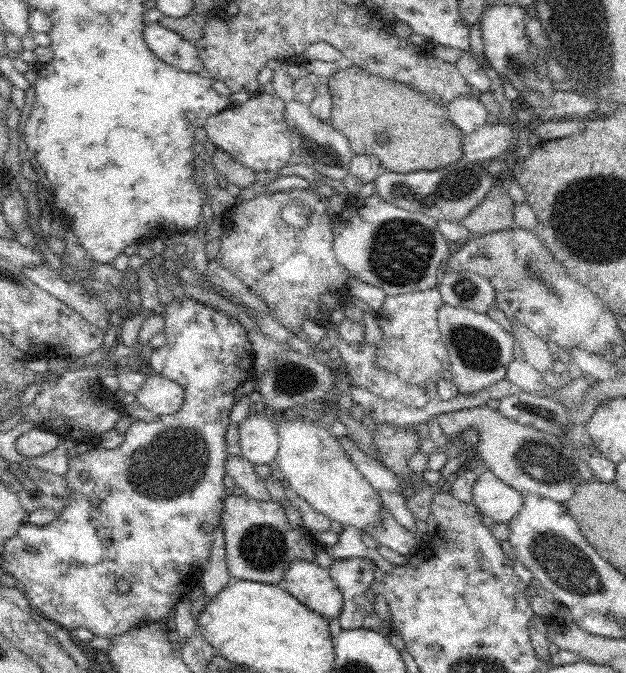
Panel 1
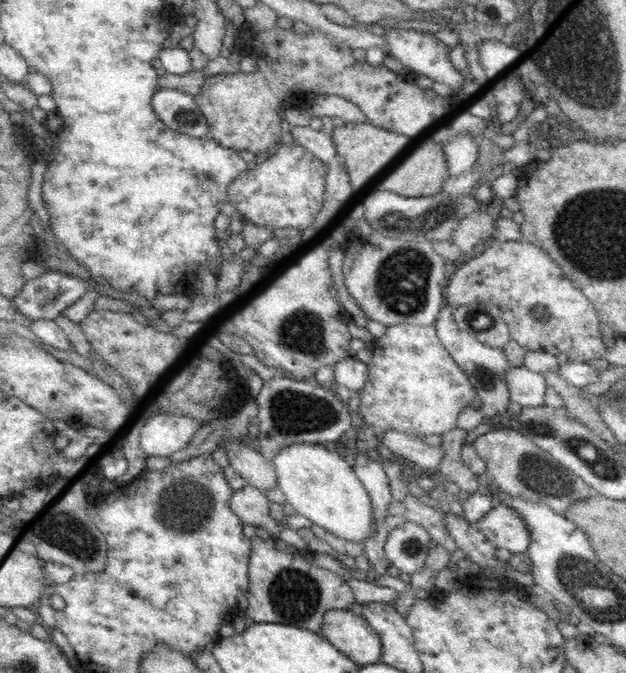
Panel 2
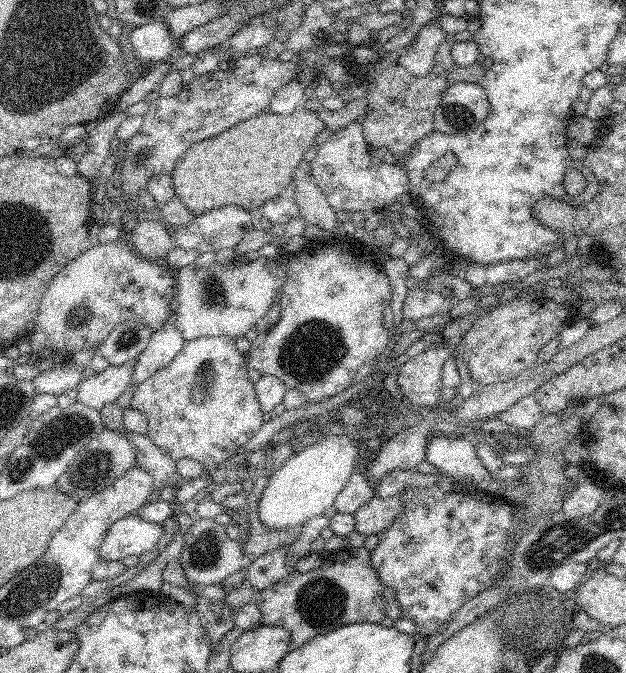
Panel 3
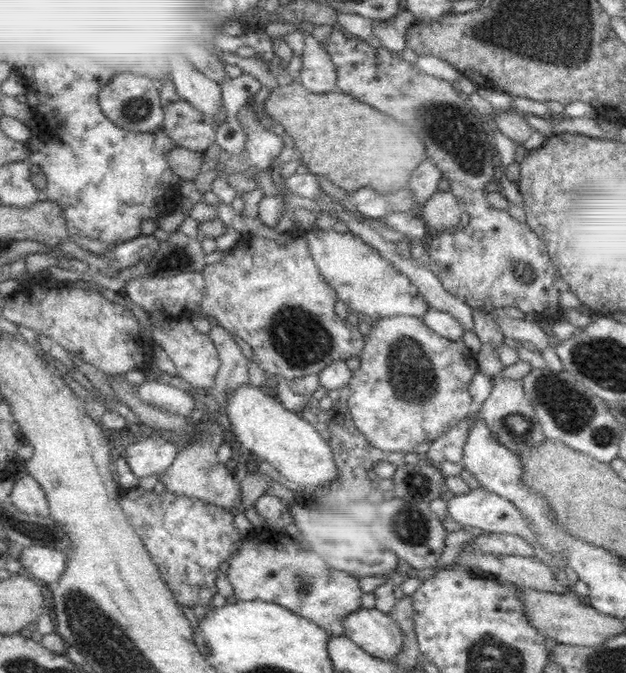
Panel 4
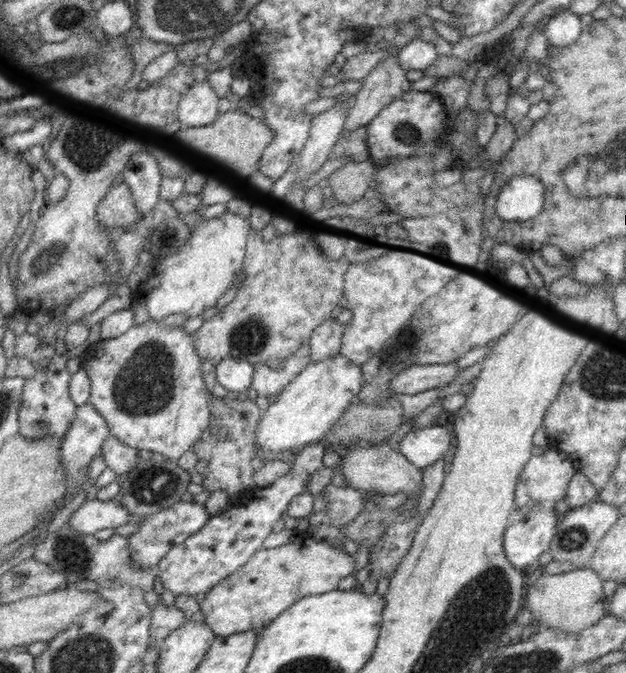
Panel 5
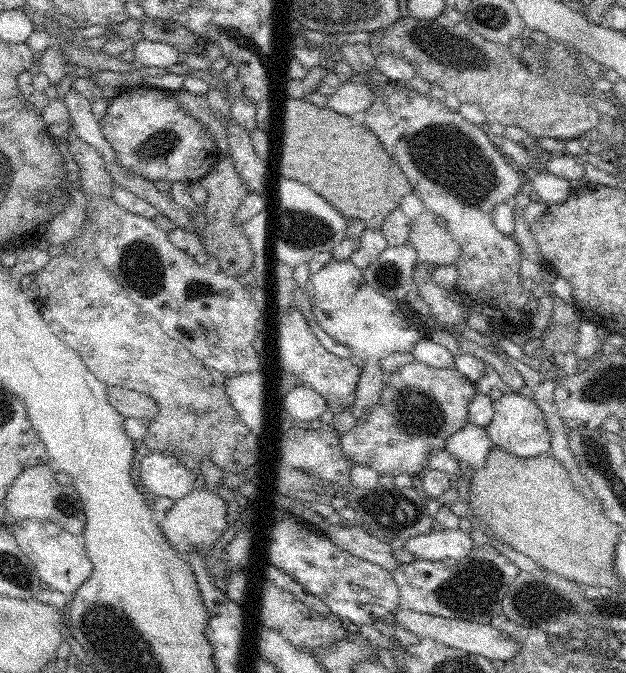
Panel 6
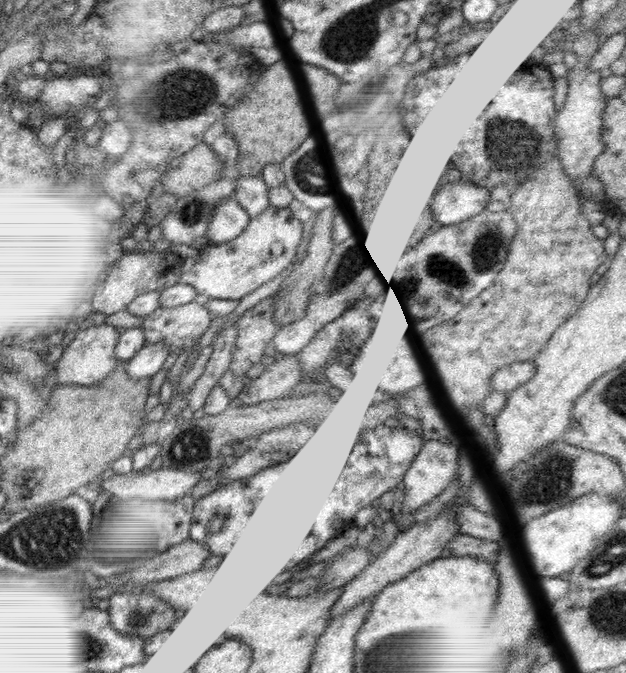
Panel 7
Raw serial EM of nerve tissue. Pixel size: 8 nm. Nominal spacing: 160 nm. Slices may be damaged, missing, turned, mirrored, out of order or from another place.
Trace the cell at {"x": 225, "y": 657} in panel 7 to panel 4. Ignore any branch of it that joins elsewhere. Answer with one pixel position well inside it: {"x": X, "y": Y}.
{"x": 375, "y": 633}

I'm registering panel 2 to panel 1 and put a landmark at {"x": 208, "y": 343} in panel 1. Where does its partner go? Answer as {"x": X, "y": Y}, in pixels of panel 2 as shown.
{"x": 211, "y": 376}

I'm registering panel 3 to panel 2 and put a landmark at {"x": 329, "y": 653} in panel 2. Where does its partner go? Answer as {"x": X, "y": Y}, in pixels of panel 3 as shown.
{"x": 290, "y": 659}

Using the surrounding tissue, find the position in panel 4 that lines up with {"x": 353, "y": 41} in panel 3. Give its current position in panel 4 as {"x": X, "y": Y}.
{"x": 241, "y": 23}

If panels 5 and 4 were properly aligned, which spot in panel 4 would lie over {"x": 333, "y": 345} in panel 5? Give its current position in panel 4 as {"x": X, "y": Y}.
{"x": 225, "y": 357}

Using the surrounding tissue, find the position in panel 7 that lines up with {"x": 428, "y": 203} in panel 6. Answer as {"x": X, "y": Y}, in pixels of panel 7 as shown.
{"x": 189, "y": 140}

